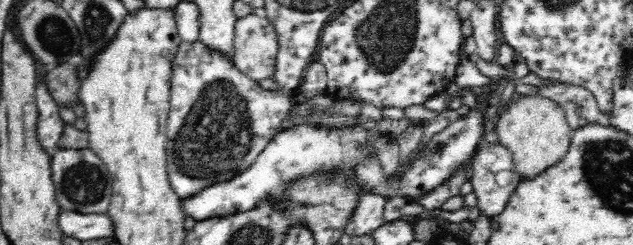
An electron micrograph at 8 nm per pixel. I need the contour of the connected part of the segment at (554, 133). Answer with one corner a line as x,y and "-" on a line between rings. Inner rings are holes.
538,93
517,95
499,113
496,124
498,139
511,153
517,175
533,179
539,172
555,165
568,152
572,129
564,107

